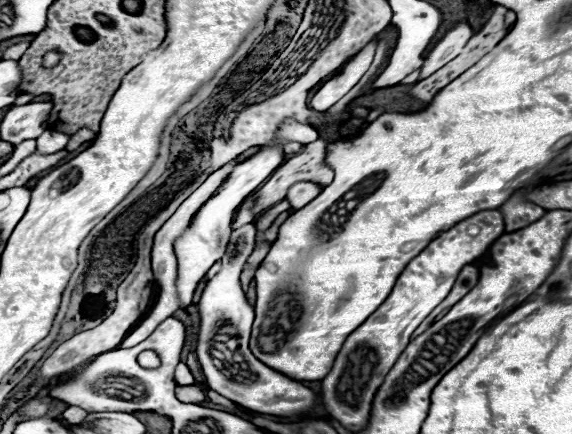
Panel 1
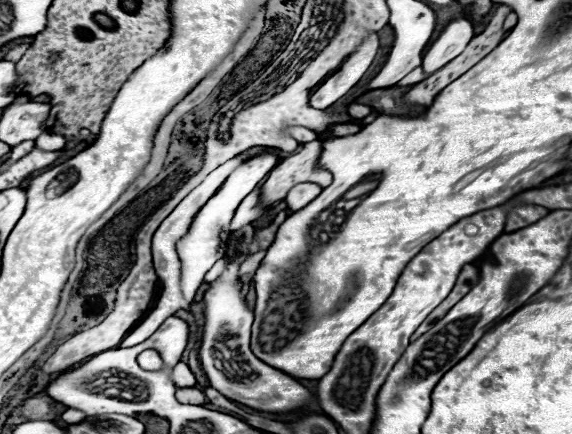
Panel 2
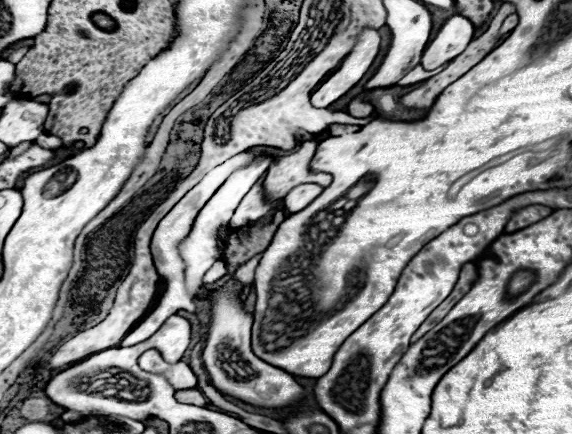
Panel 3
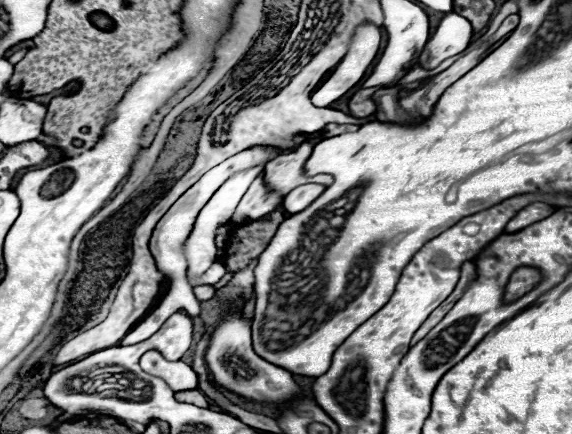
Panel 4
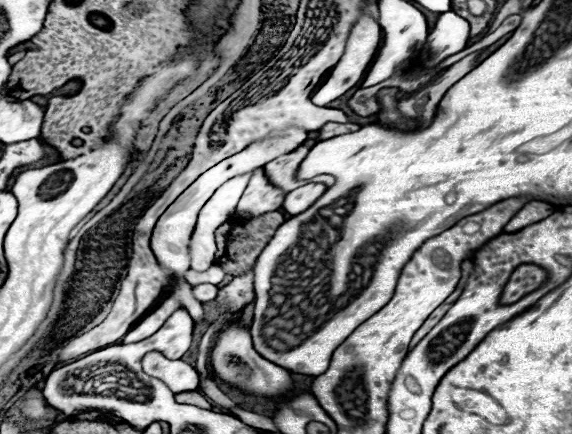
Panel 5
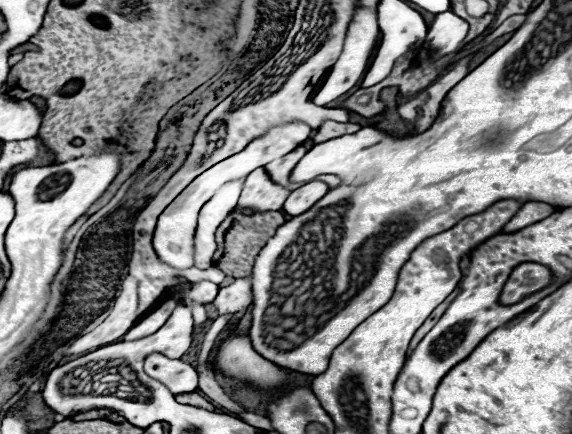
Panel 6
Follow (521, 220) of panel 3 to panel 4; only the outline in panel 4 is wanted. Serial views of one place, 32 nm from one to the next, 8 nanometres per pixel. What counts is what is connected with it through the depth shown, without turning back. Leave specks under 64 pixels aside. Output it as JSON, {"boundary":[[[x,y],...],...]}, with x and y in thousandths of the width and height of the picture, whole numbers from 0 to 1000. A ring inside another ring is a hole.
{"boundary":[[[920,475],[885,516],[881,535],[888,535],[888,539],[906,535],[906,530],[913,530],[913,525],[934,516],[934,512],[944,512],[944,507],[958,502],[965,488],[969,488],[965,475]]]}

